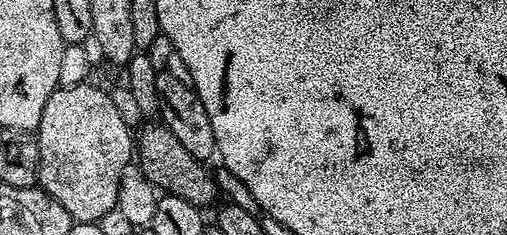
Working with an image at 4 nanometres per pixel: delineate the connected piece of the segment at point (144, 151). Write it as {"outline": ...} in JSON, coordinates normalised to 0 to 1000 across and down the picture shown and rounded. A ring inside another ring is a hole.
{"outline":[[[304,519],[282,523],[268,579],[268,681],[292,774],[300,774],[314,821],[353,834],[363,843],[363,860],[379,860],[379,877],[393,894],[406,894],[406,881],[434,834],[420,745],[410,740],[410,723],[406,740],[408,702],[371,655],[371,638],[355,621],[347,570],[339,570],[339,553],[331,553],[325,528],[296,523]]]}

